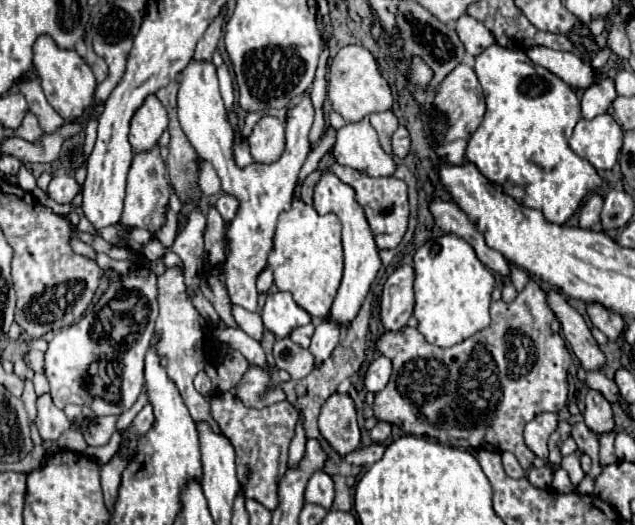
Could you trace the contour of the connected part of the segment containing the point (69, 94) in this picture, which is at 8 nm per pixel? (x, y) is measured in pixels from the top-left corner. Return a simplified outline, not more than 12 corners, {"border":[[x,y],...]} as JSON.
{"border":[[34,43],[34,67],[64,121],[92,107],[96,79],[76,51]]}

